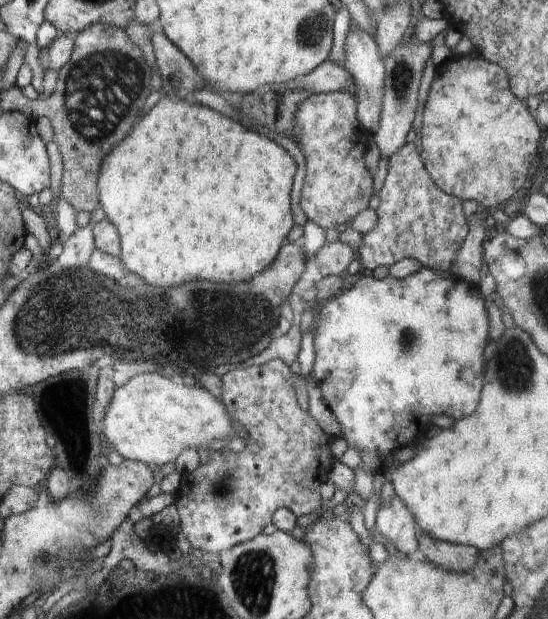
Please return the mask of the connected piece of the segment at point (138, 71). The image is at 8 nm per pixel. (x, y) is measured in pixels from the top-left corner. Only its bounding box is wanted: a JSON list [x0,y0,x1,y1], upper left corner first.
[20,22,152,213]

